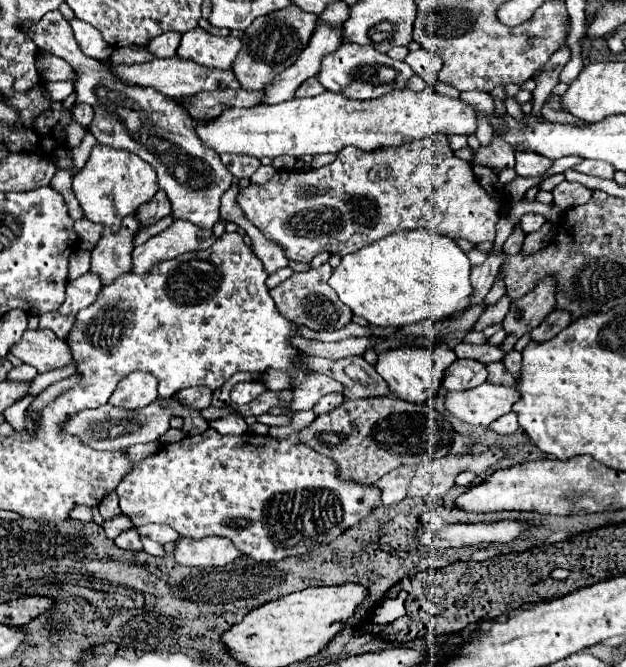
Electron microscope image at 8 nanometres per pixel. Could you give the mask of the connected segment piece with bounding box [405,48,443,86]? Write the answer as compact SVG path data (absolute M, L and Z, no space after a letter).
M423 48L415 50L415 52L409 52L405 62L413 68L415 74L419 74L429 86L433 86L437 82L437 76L439 76L439 70L443 66L443 60L437 56L437 54L431 54Z

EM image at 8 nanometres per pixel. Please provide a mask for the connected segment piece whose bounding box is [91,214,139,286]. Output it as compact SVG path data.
M135 214L123 218L121 228L111 232L111 228L103 230L101 240L91 252L91 272L99 274L101 282L107 286L121 276L123 272L131 272L131 252L133 252L133 238L139 232L139 220Z

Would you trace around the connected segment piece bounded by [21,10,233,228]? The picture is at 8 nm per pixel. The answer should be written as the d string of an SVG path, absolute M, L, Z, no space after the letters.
M59 10L47 12L39 22L23 22L21 28L39 46L39 50L67 60L77 70L77 100L91 104L95 110L89 130L97 142L135 152L149 162L157 172L159 188L165 190L171 200L173 218L189 220L203 228L213 228L213 224L221 218L219 200L233 184L233 176L221 164L219 154L203 146L193 128L193 118L183 110L183 106L157 90L123 86L123 82L115 82L115 78L107 74L107 64L87 58L79 50L73 30Z

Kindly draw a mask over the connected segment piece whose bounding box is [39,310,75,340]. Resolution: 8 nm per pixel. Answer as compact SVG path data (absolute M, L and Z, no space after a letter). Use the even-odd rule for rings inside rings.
M47 312L43 316L39 316L39 328L49 328L53 330L61 340L67 338L67 330L71 330L75 322L75 316L63 316L61 312Z

